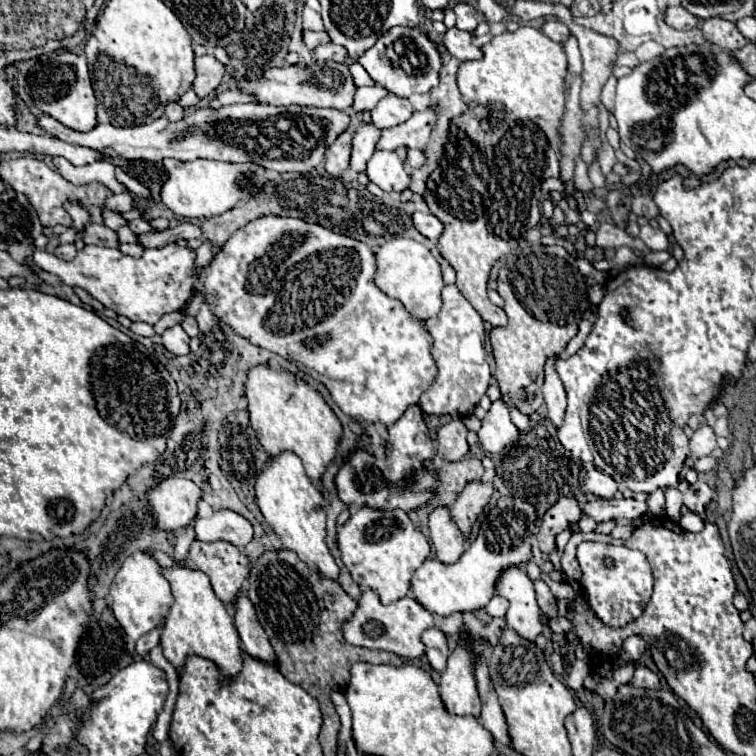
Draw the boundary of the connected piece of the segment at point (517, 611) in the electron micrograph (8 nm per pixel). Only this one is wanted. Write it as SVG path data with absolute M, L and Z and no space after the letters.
M506 568L498 580L498 594L510 600L506 612L508 628L528 642L534 642L544 630L544 614L538 608L532 580L522 568Z

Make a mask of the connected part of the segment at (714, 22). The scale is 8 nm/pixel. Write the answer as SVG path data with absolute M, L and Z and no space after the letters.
M708 18L704 20L702 24L702 32L704 32L704 38L720 48L726 48L728 52L736 52L740 48L746 46L746 38L738 32L736 24L734 22L728 22L728 20L722 20L722 18Z

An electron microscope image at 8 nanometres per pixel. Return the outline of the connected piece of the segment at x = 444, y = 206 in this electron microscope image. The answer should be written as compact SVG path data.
M522 26L516 32L504 32L494 36L492 42L482 46L484 58L464 62L458 70L458 88L468 104L468 112L452 120L452 136L446 148L444 160L430 174L424 200L430 212L444 224L444 232L438 240L440 254L454 266L458 274L458 288L474 310L492 326L506 326L508 318L502 308L488 300L486 284L492 266L510 250L518 248L518 234L512 226L536 226L540 212L536 206L542 198L540 184L546 178L558 178L558 128L564 116L564 78L568 74L568 60L564 46L552 42L536 28Z

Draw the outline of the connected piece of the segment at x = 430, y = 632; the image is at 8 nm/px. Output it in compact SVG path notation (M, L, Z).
M432 626L422 634L422 642L426 644L426 658L428 658L430 666L434 670L442 672L446 668L446 660L450 654L448 636L438 626Z

